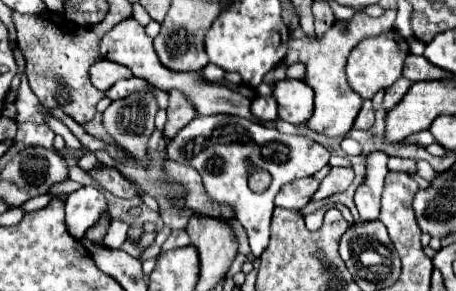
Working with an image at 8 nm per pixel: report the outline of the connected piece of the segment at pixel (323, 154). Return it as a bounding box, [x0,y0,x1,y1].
[168,115,330,257]

